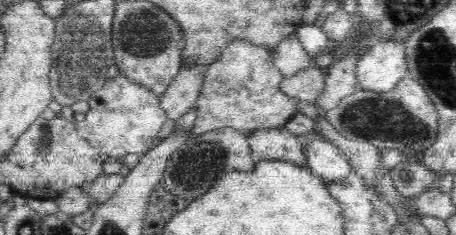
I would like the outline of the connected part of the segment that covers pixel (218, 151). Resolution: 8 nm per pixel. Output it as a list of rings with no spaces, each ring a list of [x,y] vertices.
[[[231,127],[193,135],[174,152],[165,165],[164,175],[159,183],[160,187],[166,193],[180,196],[184,200],[200,198],[209,192],[222,176],[235,172],[234,170],[253,172],[255,167],[247,138]]]

